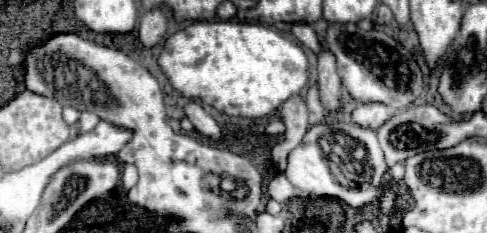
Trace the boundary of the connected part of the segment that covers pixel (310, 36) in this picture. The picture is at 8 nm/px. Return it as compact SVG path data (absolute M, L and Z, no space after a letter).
M294 24L294 26L292 26L292 34L294 34L294 36L296 36L308 50L312 50L314 54L322 52L324 46L320 44L316 32L314 32L308 24Z

